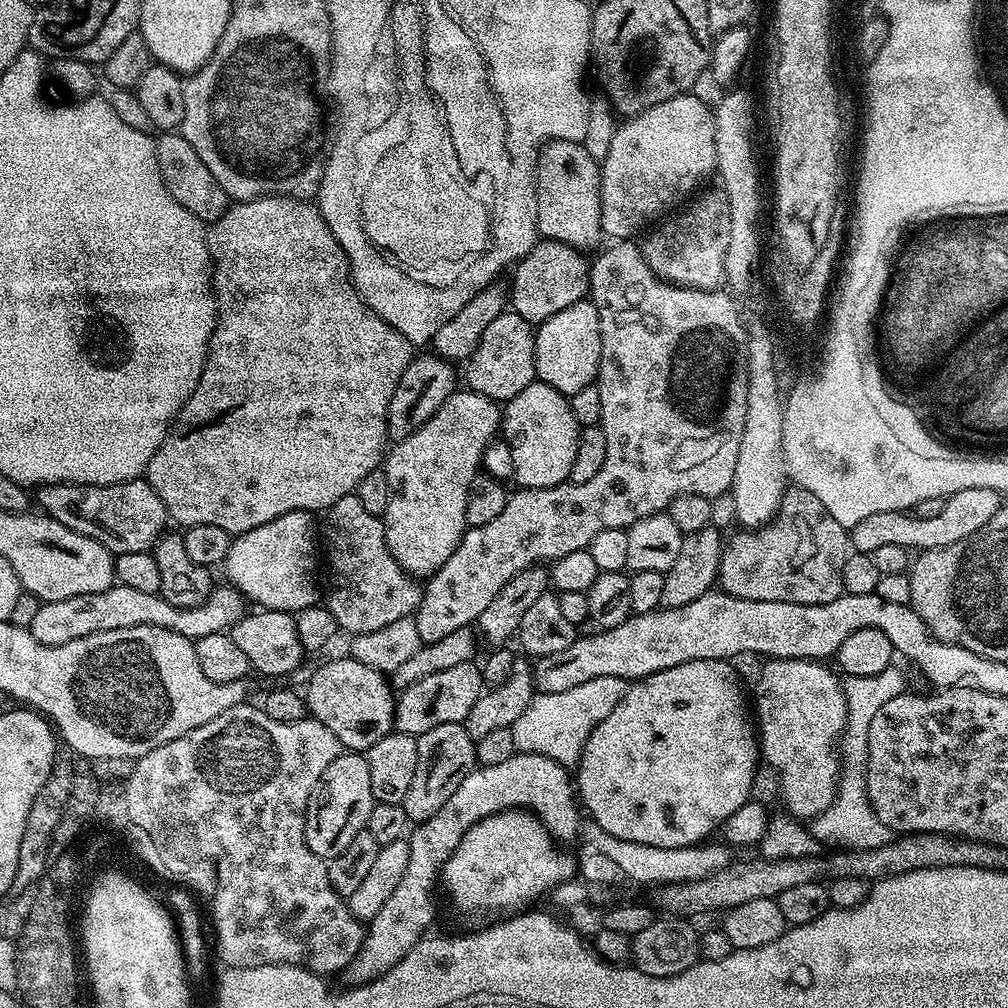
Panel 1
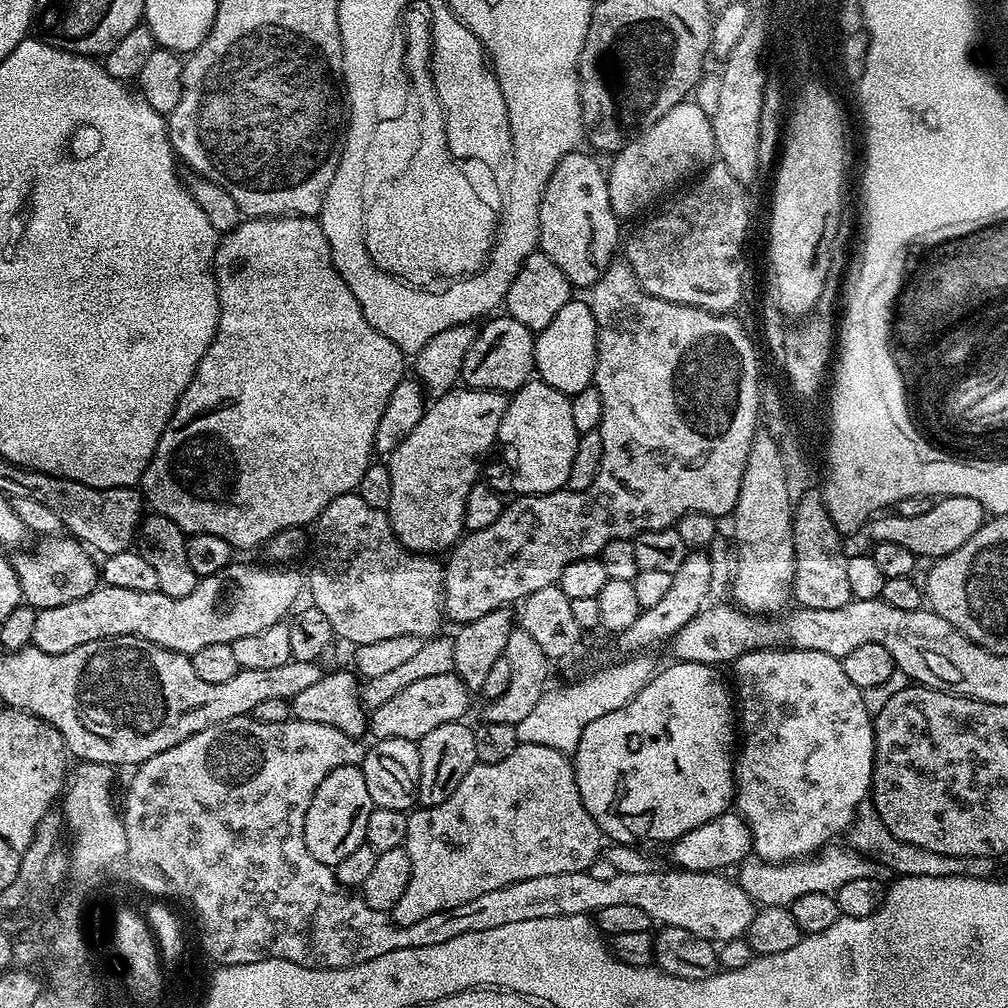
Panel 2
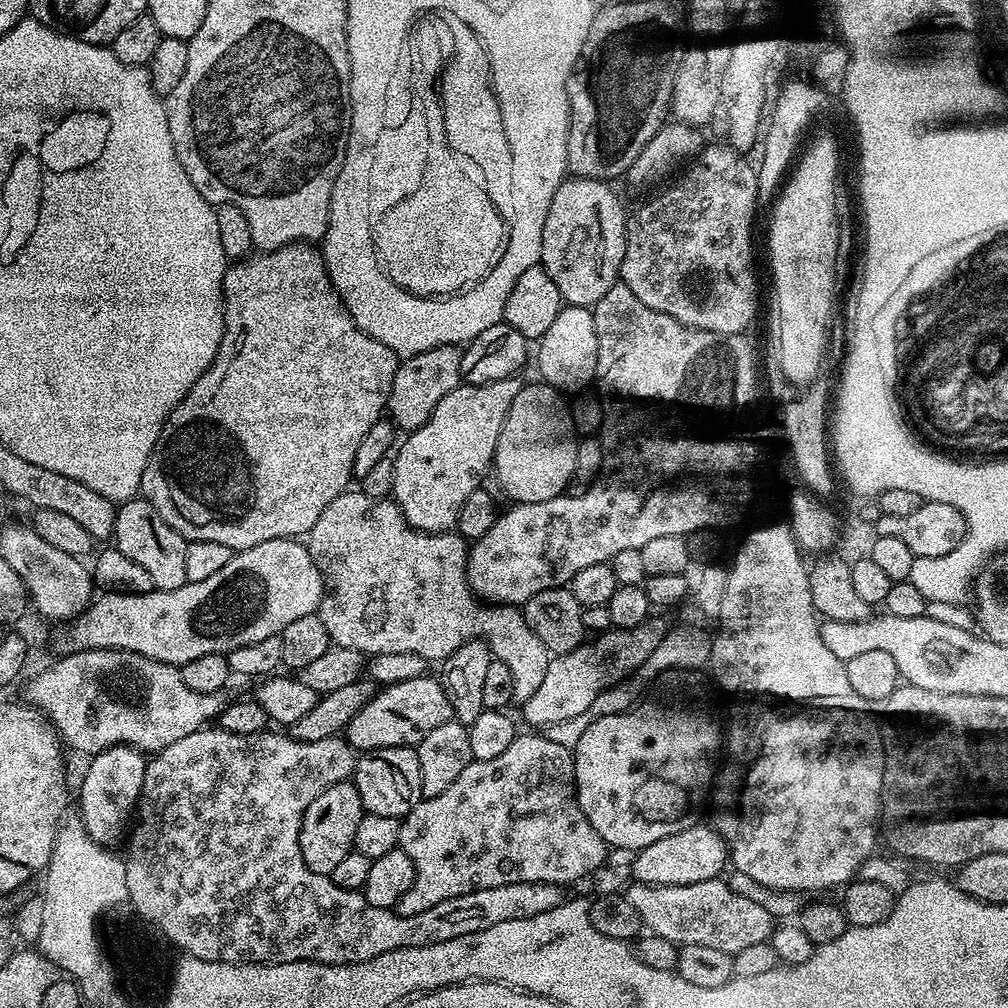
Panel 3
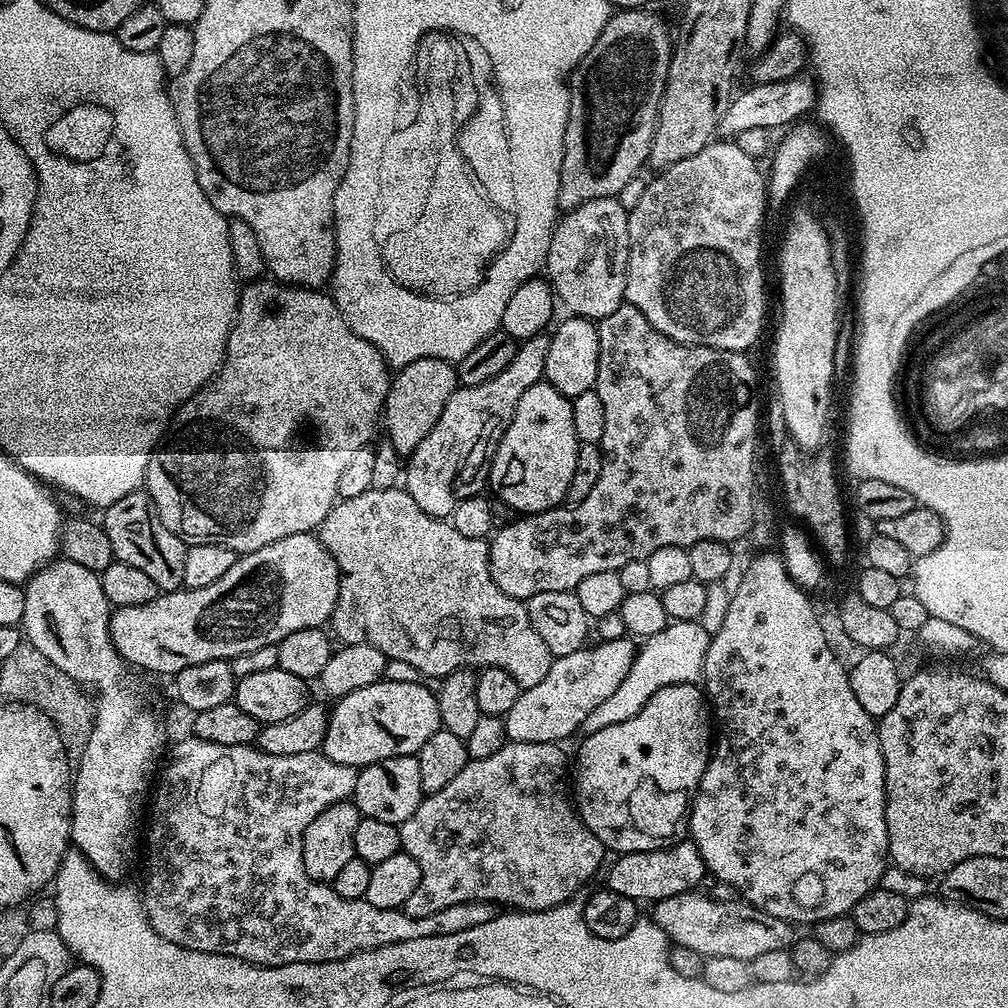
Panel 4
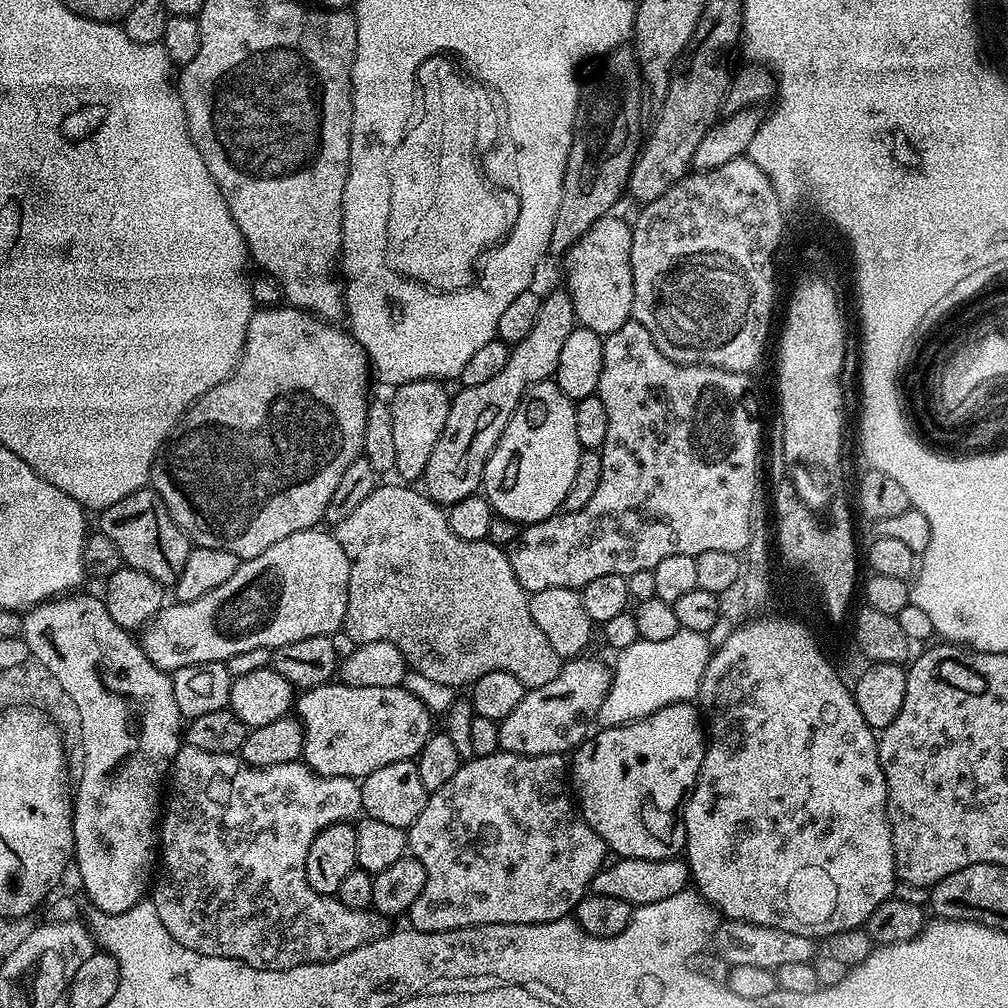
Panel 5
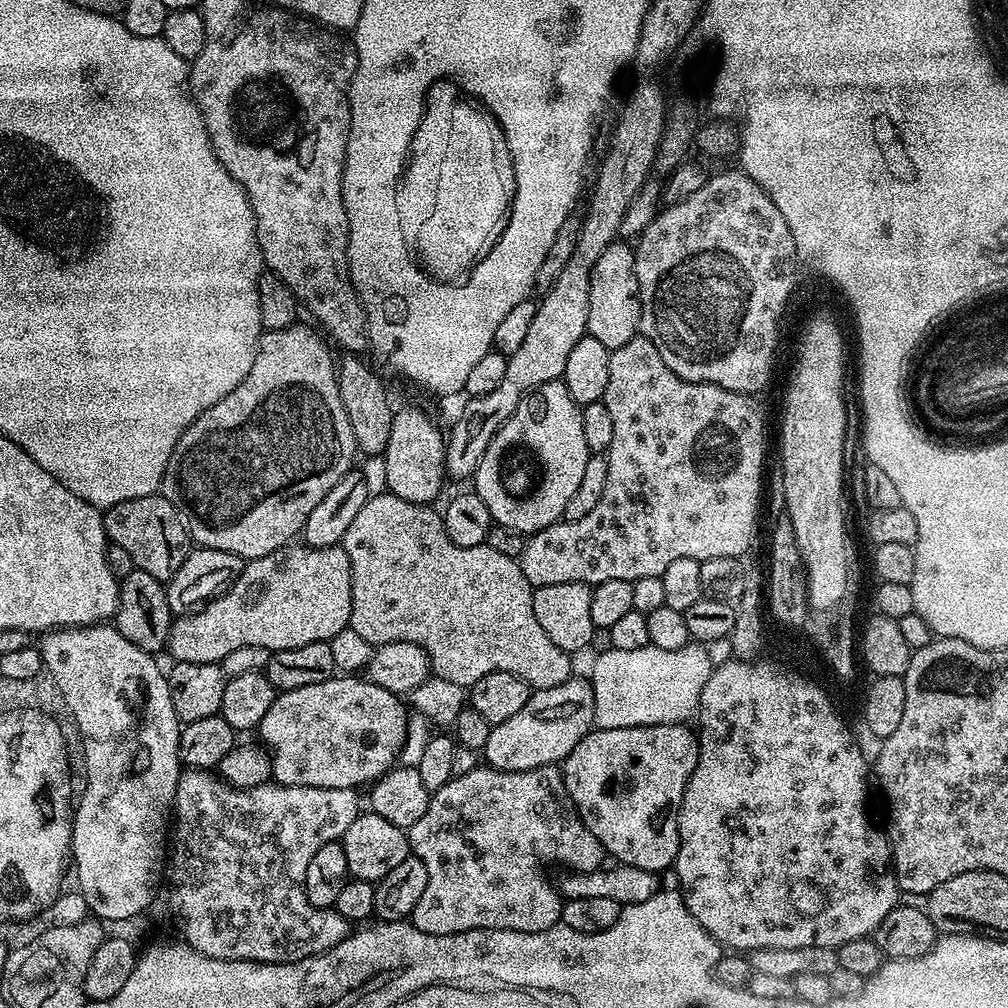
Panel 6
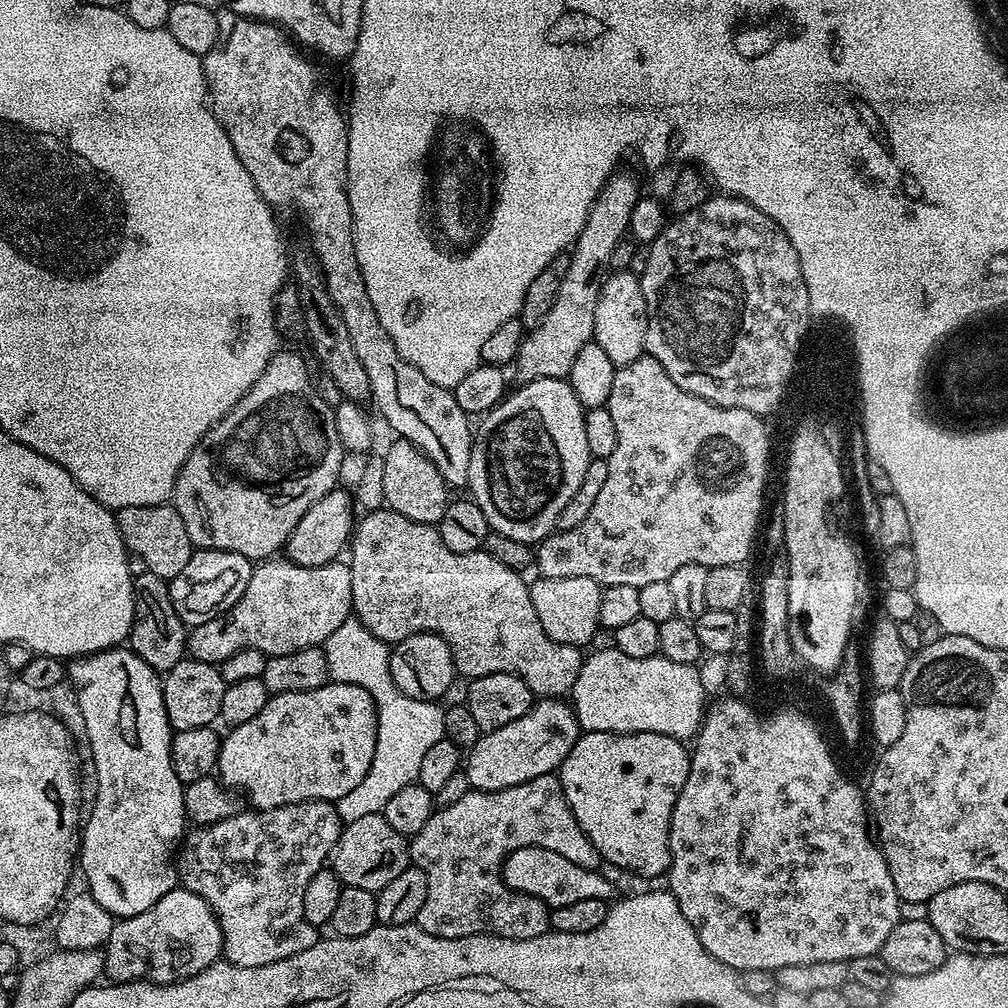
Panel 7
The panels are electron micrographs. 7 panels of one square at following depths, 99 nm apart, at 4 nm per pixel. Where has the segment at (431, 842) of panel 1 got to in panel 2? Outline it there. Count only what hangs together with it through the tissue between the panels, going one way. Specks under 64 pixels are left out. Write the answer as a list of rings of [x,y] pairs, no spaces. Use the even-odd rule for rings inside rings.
[[[534,743],[520,744],[505,761],[484,764],[478,762],[471,768],[470,773],[462,778],[445,802],[428,808],[422,806],[409,813],[404,847],[410,854],[410,882],[406,882],[406,890],[402,890],[402,898],[398,898],[390,915],[396,924],[413,924],[426,918],[426,914],[462,906],[462,902],[471,902],[473,898],[478,898],[482,894],[490,894],[490,890],[498,890],[507,884],[522,882],[526,878],[542,878],[545,874],[587,872],[588,867],[602,856],[600,840],[602,841],[600,827],[586,810],[581,795],[578,793],[575,767],[571,759],[565,753],[553,750],[548,746],[537,746]]]

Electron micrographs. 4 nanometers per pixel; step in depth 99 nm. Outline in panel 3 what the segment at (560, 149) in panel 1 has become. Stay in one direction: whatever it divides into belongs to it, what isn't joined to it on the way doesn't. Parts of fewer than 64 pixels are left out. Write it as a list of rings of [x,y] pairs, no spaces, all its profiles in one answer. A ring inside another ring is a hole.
[[[581,176],[565,178],[558,186],[554,198],[548,203],[550,214],[546,214],[546,227],[540,231],[539,263],[554,278],[558,286],[560,299],[565,305],[574,308],[591,308],[620,280],[622,258],[626,254],[626,234],[628,221],[624,204],[616,197],[611,183],[602,180],[591,180]]]

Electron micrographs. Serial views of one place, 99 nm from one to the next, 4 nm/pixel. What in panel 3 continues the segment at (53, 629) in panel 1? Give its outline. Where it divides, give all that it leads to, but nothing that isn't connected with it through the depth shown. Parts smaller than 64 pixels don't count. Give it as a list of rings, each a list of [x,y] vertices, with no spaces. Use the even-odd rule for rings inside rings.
[[[296,538],[271,540],[270,542],[262,542],[258,546],[233,554],[230,562],[226,562],[226,566],[222,566],[222,570],[218,570],[218,574],[213,574],[211,578],[206,578],[203,582],[188,582],[178,590],[170,590],[169,592],[153,590],[146,594],[110,592],[97,595],[75,622],[61,627],[64,629],[56,637],[55,635],[51,637],[50,645],[52,644],[57,657],[72,656],[75,652],[85,652],[91,648],[117,648],[127,652],[137,652],[146,658],[154,658],[163,664],[179,666],[192,661],[193,658],[202,658],[202,654],[218,654],[219,652],[227,654],[233,652],[238,646],[250,646],[250,642],[262,642],[262,638],[279,636],[282,630],[286,630],[286,626],[290,626],[290,622],[296,621],[297,618],[306,618],[313,615],[319,609],[322,597],[324,597],[324,575],[318,570],[318,566],[314,566],[314,558],[310,558],[307,547]]]

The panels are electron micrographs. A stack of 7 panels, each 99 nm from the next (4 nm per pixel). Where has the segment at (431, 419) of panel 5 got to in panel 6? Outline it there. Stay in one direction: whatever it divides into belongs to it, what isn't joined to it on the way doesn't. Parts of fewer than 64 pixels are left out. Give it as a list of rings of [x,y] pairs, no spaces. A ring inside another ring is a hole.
[[[404,408],[393,411],[392,425],[390,426],[390,442],[385,446],[382,453],[384,460],[384,485],[387,491],[393,492],[398,498],[406,498],[406,502],[415,504],[431,505],[432,500],[440,496],[444,488],[446,473],[444,471],[444,445],[446,443],[445,433],[441,430],[426,413],[420,408]]]

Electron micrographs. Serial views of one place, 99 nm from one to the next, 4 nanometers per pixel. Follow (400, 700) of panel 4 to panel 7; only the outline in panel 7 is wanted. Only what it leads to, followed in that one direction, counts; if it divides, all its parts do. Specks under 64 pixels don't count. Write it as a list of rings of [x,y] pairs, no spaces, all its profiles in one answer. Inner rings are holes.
[[[329,682],[314,690],[272,696],[255,718],[235,725],[229,732],[232,733],[220,742],[218,776],[229,789],[241,788],[253,809],[277,808],[307,800],[335,802],[366,778],[370,762],[374,762],[376,703],[362,686]]]

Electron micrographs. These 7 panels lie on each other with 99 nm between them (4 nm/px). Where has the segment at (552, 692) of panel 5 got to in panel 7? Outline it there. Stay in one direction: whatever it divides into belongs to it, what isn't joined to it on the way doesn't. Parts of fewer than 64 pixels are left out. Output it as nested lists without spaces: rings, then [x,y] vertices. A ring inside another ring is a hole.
[[[540,698],[533,703],[529,712],[522,714],[522,718],[514,718],[514,722],[498,726],[498,730],[483,733],[480,741],[467,749],[466,763],[462,771],[468,775],[469,785],[480,791],[496,792],[506,787],[518,786],[520,783],[538,778],[539,775],[555,773],[560,763],[568,757],[570,750],[576,745],[580,735],[582,729],[580,723],[576,721],[576,713],[571,703],[560,698]]]

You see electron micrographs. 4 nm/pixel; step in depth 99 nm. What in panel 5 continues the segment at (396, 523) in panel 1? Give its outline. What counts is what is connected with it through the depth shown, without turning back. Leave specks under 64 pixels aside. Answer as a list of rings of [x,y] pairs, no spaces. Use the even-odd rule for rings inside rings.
[[[566,290],[552,292],[548,297],[545,295],[540,301],[538,318],[534,326],[530,326],[530,334],[509,351],[502,371],[494,374],[490,382],[482,382],[482,386],[461,387],[460,393],[452,396],[446,426],[434,446],[434,454],[430,454],[430,462],[426,462],[422,477],[423,491],[430,499],[441,506],[451,506],[462,502],[462,498],[477,495],[488,455],[496,449],[516,407],[535,384],[555,377],[562,345],[577,324],[574,302]]]

